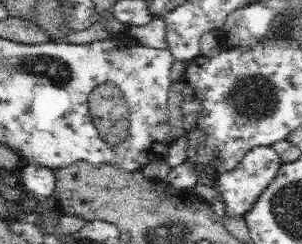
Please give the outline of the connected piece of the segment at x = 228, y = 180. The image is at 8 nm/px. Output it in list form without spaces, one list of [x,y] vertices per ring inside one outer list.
[[[259,146],[248,151],[243,159],[237,163],[235,169],[225,171],[219,175],[215,180],[215,185],[225,203],[226,213],[229,215],[245,215],[253,207],[255,199],[275,179],[275,175],[277,175],[282,163],[272,146]]]

